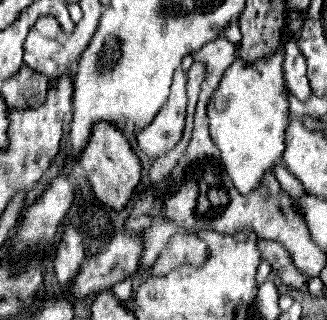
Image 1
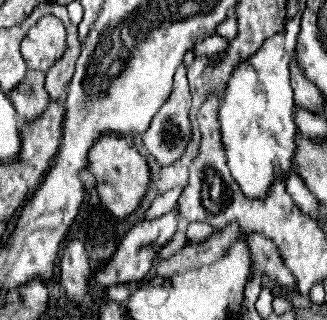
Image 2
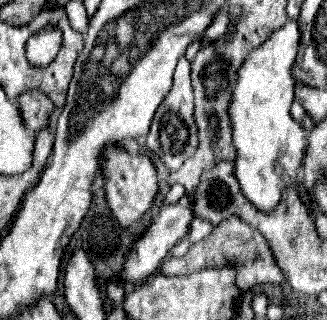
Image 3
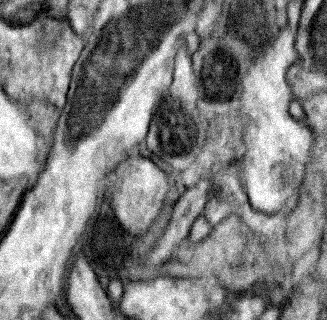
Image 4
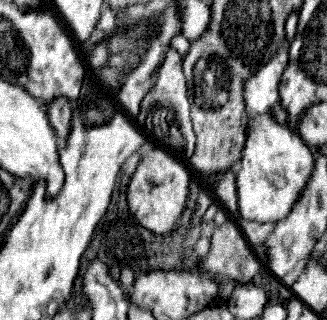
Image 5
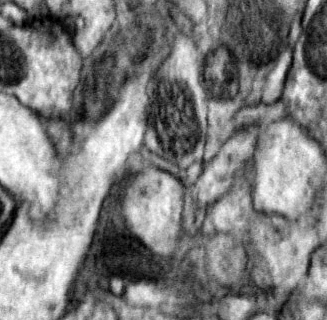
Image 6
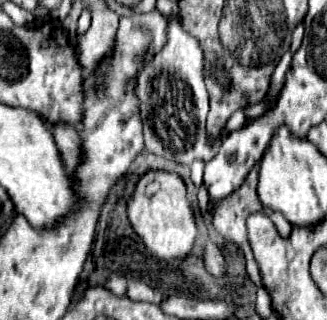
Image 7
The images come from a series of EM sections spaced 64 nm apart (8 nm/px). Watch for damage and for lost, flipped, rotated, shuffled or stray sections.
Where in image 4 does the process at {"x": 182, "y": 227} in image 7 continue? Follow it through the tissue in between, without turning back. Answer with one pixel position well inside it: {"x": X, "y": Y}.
{"x": 141, "y": 189}

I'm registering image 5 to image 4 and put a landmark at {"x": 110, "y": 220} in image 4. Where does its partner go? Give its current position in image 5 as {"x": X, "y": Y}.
{"x": 120, "y": 211}

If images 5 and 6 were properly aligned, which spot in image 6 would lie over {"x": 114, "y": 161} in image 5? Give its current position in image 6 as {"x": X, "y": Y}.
{"x": 102, "y": 171}

